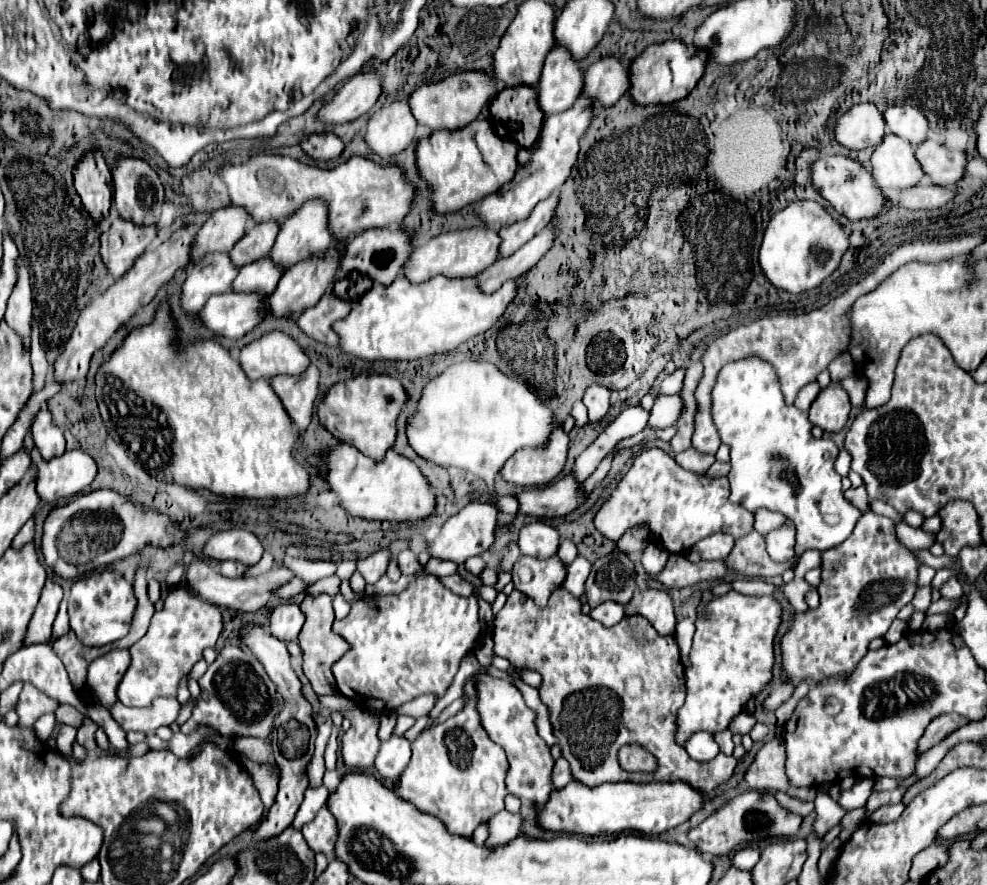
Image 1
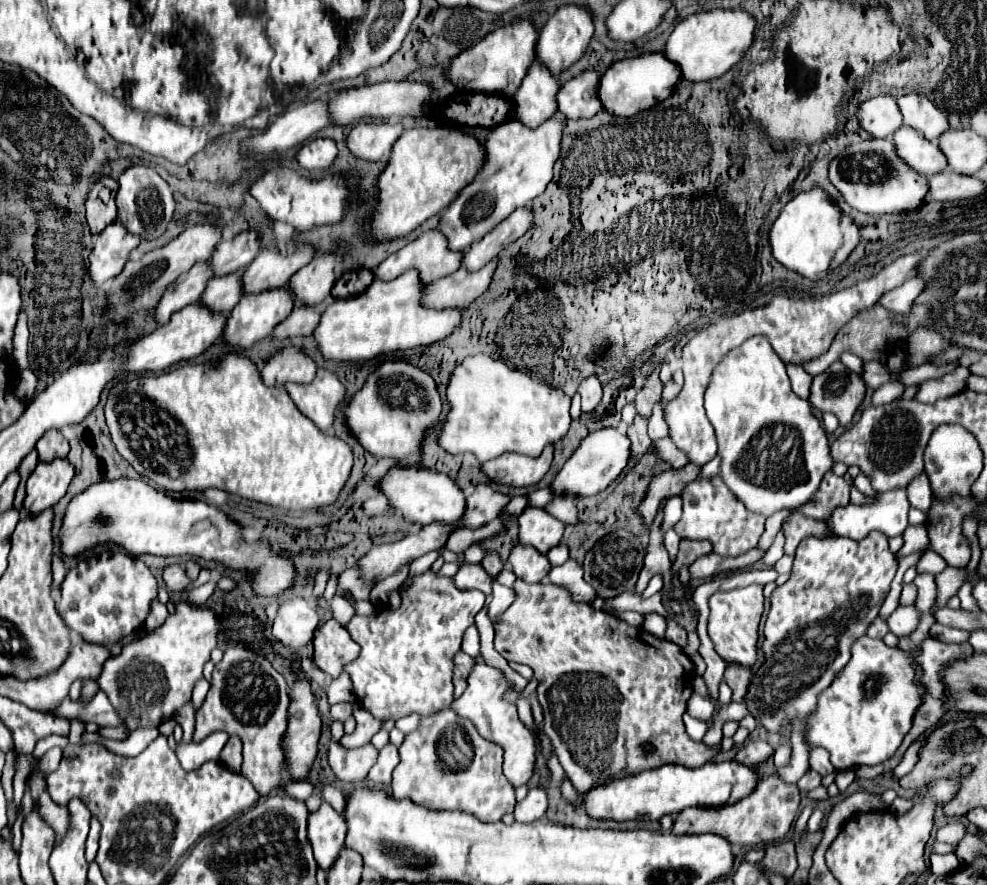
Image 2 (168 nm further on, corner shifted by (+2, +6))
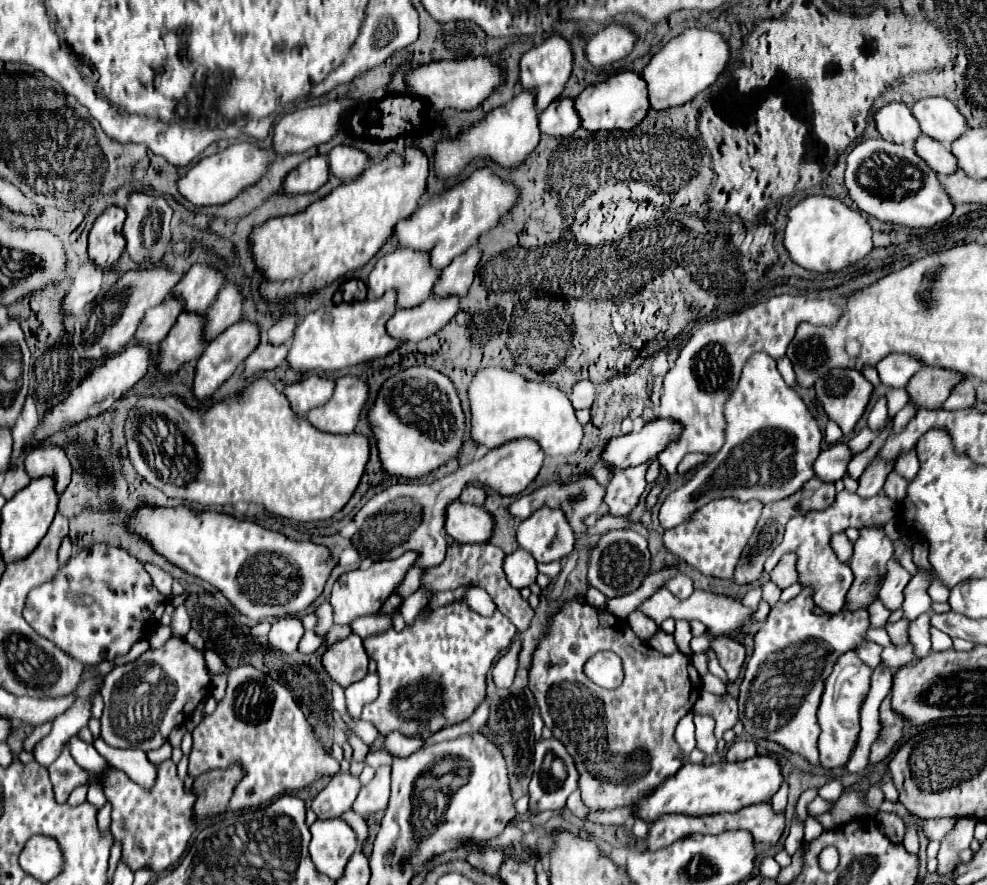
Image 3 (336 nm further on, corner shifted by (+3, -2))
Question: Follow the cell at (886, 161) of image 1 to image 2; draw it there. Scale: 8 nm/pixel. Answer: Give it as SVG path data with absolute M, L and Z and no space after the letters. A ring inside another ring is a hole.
M903 125L897 129L893 135L893 147L897 155L901 155L901 161L913 167L919 175L935 175L947 169L947 159L939 147L911 127Z

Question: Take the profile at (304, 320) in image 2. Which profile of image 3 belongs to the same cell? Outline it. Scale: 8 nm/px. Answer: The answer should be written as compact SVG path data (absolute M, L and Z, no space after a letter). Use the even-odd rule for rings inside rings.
M262 339L262 341L258 343L258 347L250 353L250 357L244 361L242 377L244 377L244 379L254 379L254 377L258 377L262 371L276 369L276 367L286 359L286 353L288 353L288 347L286 347L286 345L274 347L274 345L270 345L266 339Z

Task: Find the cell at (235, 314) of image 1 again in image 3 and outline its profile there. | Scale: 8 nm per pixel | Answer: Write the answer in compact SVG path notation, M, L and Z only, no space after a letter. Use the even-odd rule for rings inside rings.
M132 345L124 353L106 359L104 365L96 367L60 405L56 405L46 415L46 421L40 423L36 429L36 441L44 441L46 437L50 437L58 429L64 429L68 425L76 425L76 423L84 421L86 417L106 411L112 403L116 403L120 399L120 395L124 395L136 381L140 381L146 375L148 367L150 367L150 353L142 345Z

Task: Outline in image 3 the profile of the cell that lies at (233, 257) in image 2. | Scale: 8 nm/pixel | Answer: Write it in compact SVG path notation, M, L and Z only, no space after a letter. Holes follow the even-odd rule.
M192 265L172 289L172 295L184 301L184 313L204 313L216 299L224 277L206 265Z

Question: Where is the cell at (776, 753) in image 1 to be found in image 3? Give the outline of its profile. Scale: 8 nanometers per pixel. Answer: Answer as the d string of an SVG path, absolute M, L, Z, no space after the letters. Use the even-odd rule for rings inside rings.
M736 739L728 751L726 751L726 761L734 763L734 761L742 761L742 759L750 759L756 755L756 745L752 741L742 741L742 739Z

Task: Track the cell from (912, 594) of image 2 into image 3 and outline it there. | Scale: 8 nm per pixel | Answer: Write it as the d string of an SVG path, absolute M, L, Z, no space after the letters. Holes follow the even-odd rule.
M876 601L874 605L870 605L870 625L872 627L884 627L888 617L890 617L890 611L884 607L882 601Z

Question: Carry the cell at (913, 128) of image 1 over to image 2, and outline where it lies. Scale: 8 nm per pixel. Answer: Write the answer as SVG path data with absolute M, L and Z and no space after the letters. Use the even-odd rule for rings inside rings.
M919 93L903 95L897 99L897 105L903 115L903 125L921 131L921 135L925 135L925 139L933 143L949 127L945 113L937 109L925 95Z

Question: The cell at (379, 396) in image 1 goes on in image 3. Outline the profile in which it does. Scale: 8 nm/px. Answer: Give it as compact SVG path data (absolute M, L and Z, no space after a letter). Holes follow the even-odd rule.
M410 367L388 379L368 413L378 439L380 461L390 475L418 479L456 459L464 443L466 415L450 377L430 367Z

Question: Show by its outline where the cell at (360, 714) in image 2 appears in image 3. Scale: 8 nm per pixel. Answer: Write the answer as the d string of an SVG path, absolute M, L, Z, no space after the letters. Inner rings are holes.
M252 665L230 671L226 697L210 717L194 727L192 737L194 745L188 763L192 779L206 771L228 769L232 763L242 767L244 777L234 787L230 809L258 807L284 793L304 789L340 769L340 763L316 739L314 727L306 721L290 691Z

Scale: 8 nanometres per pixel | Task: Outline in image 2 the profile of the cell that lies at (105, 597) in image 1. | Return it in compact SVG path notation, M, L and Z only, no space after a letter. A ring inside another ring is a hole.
M105 551L99 557L83 559L71 567L61 585L61 607L65 623L87 643L113 645L129 635L149 615L149 605L157 597L157 579L151 569L125 553Z

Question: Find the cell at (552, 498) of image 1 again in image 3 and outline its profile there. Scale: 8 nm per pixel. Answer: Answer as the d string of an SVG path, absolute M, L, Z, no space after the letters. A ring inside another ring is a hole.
M652 419L640 433L628 433L612 439L606 445L602 461L612 469L624 469L640 465L648 459L656 459L664 445L676 441L684 431L684 425L676 419Z

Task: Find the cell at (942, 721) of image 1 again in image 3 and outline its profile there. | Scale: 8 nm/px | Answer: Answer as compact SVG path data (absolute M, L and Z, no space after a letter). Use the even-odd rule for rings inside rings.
M888 695L882 701L882 707L880 707L880 731L878 731L876 741L872 743L870 763L880 763L890 753L890 749L902 737L902 729L904 727L906 727L906 721L892 711L892 707L890 707L890 695Z

